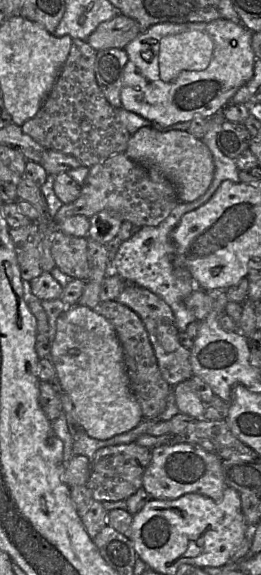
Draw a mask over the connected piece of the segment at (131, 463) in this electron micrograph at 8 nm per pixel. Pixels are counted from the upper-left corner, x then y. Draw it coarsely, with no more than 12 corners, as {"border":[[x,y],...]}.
{"border":[[106,446],[90,461],[95,501],[126,501],[143,488],[151,449]]}

